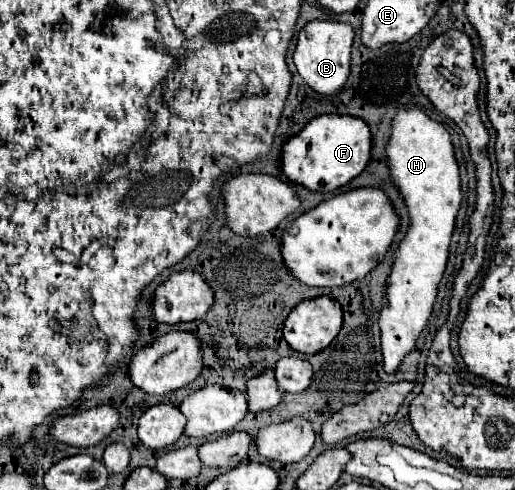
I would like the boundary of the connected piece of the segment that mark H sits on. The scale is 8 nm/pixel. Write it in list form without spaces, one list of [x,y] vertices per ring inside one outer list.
[[[405,109],[393,117],[391,137],[385,145],[385,163],[393,185],[407,205],[411,221],[405,237],[397,245],[393,267],[387,277],[389,305],[379,311],[383,369],[395,373],[401,359],[415,347],[415,341],[433,311],[437,285],[449,257],[455,217],[461,207],[461,183],[447,129],[419,109]]]

